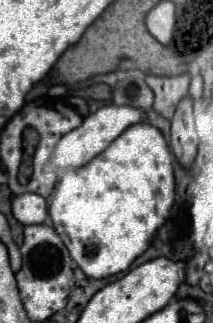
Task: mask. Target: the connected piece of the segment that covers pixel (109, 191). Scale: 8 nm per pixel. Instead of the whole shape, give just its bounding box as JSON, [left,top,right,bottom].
[49,123,175,279]

